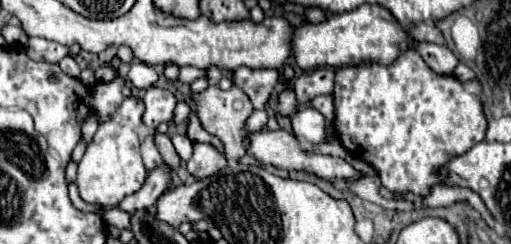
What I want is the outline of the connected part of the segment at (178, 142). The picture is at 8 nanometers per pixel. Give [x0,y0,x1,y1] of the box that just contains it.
[172,135,192,161]

